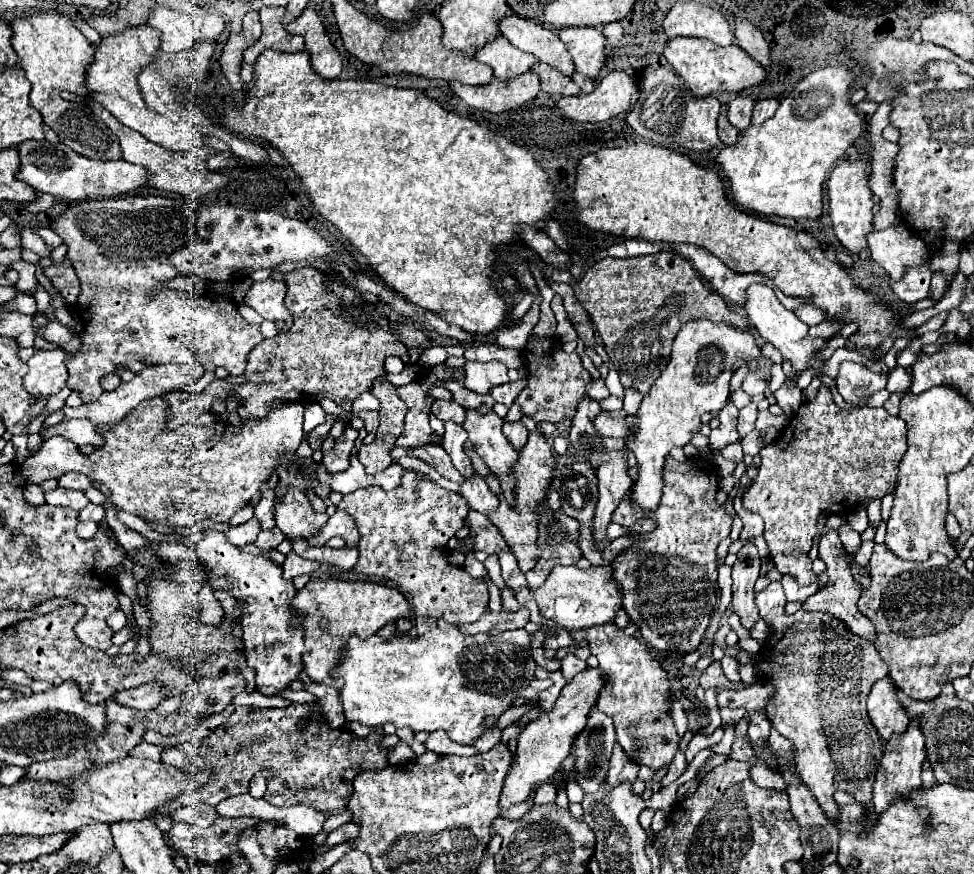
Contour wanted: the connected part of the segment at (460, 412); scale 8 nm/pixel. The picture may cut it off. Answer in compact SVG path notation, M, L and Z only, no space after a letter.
M435 400L435 404L431 406L431 412L439 418L439 420L443 420L443 422L455 422L455 424L463 424L463 420L465 420L465 410L455 402L455 400L451 400L451 402L445 402L445 400Z

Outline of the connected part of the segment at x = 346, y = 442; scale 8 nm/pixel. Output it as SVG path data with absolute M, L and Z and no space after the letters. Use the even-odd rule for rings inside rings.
M349 426L345 430L345 434L339 440L335 440L335 446L329 452L325 452L325 456L323 456L323 464L327 470L343 472L349 468L349 456L351 456L357 436L359 436L357 430L353 426Z

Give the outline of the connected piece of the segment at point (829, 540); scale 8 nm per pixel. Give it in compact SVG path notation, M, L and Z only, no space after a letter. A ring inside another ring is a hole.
M831 530L829 534L825 534L819 542L819 558L827 564L827 574L829 574L829 586L825 590L819 590L815 596L811 596L805 604L803 610L811 610L811 612L827 612L831 616L835 616L837 620L845 622L845 626L861 636L867 642L875 642L875 628L871 624L871 620L867 620L859 608L857 608L857 600L861 594L861 586L853 580L851 572L849 572L849 562L847 562L847 554L843 550L843 544L839 540L839 534L835 530Z

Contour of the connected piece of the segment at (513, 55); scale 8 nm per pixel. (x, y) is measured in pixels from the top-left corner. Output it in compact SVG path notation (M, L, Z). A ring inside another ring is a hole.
M499 36L485 48L481 48L475 58L493 68L493 76L497 80L513 80L523 72L529 72L531 66L539 64L539 60L519 48L515 48L505 36Z

